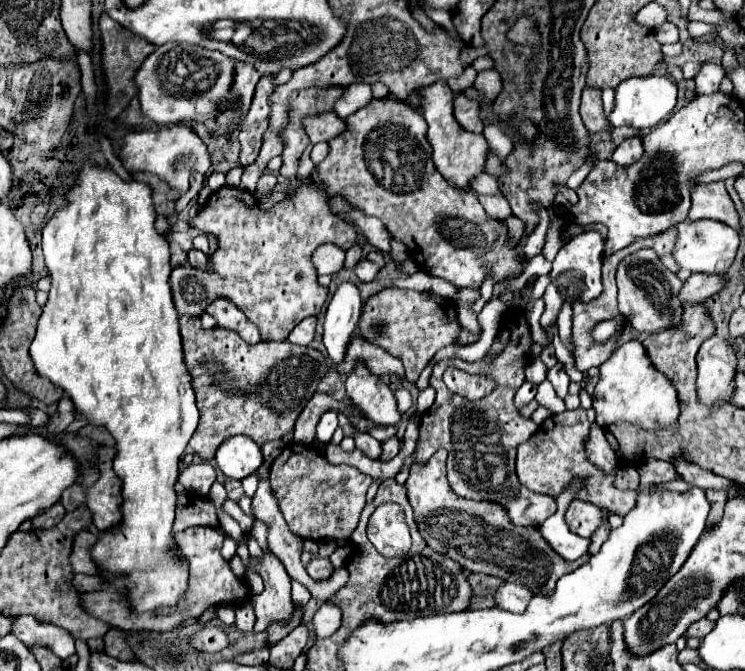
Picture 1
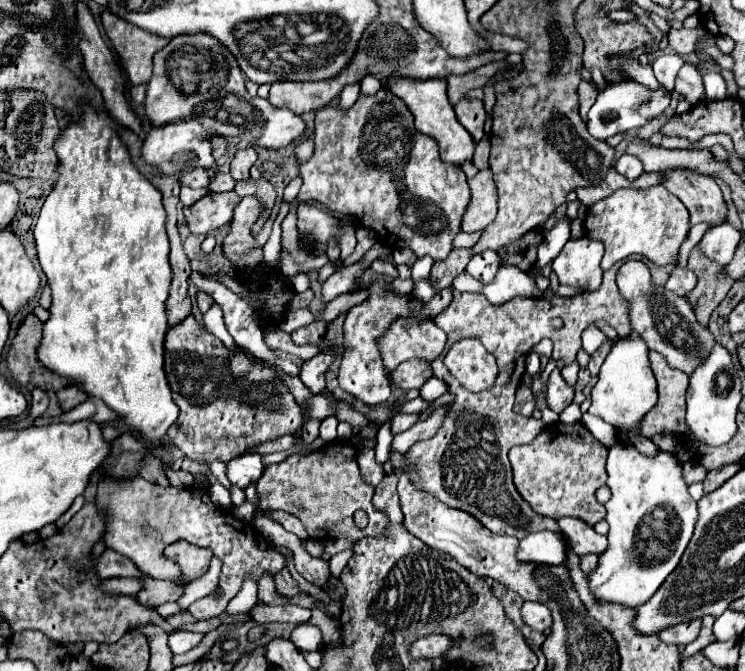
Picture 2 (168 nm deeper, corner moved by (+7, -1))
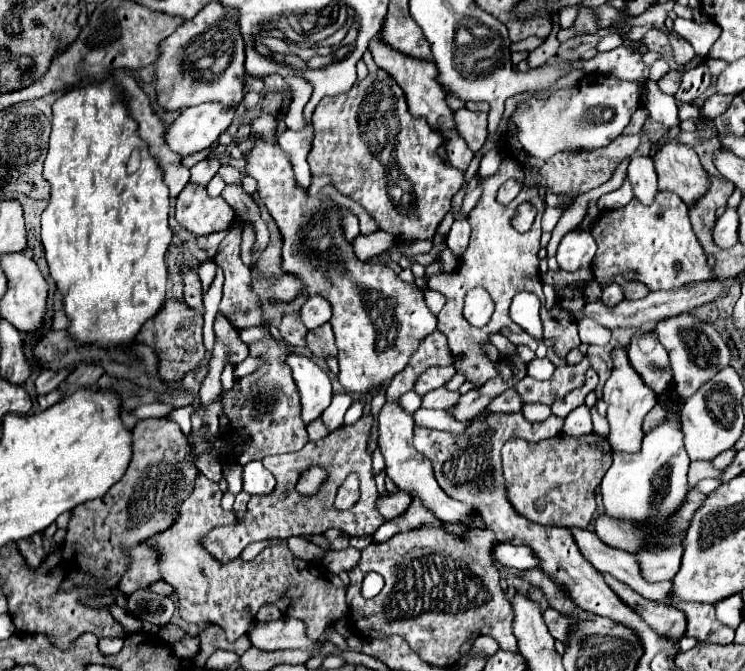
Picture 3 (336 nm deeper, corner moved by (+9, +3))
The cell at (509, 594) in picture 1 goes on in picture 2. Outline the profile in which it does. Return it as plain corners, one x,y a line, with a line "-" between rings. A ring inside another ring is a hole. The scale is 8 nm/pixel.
524,601
520,607
520,615
528,627
534,631
544,631
552,625
552,617
546,605
536,603
536,601

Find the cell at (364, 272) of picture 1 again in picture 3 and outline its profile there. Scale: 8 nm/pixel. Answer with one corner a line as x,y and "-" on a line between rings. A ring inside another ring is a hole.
310,297
308,303
302,307
300,311
300,319
302,323
306,325
308,331
314,331
316,327
324,325
330,321
330,315
332,315
332,309
330,309
330,303
322,297

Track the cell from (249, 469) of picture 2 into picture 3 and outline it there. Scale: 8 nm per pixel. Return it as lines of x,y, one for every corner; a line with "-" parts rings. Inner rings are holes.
250,461
244,467
244,491
250,495
268,495
276,487
276,479
268,473
262,461

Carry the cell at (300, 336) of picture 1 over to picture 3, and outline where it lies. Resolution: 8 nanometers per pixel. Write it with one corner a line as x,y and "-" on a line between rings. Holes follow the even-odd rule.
330,323
318,327
316,331
308,331
306,343
308,343
308,349
312,351
312,355
316,355
316,357
324,357
324,359
326,357
336,357
334,333
332,333

